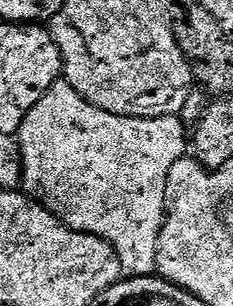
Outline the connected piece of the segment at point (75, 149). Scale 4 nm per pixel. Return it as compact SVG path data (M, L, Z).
M65 82L53 84L48 90L48 94L44 94L44 98L40 98L40 102L36 102L36 106L32 106L32 110L24 118L22 128L16 137L22 163L21 187L33 199L45 206L49 212L61 213L62 223L67 224L70 228L75 228L78 232L88 232L93 236L100 236L107 240L116 250L116 258L120 258L120 266L127 277L153 276L158 270L160 234L166 221L168 174L172 174L172 166L176 166L176 162L185 160L188 156L188 128L185 128L180 121L178 116L117 116L116 113L97 108L95 104L89 104L71 84Z

